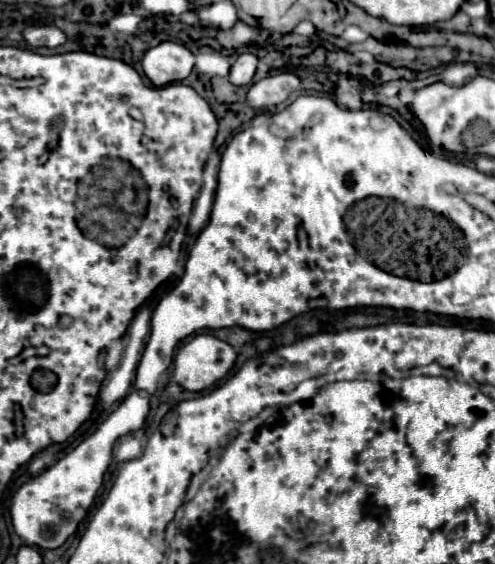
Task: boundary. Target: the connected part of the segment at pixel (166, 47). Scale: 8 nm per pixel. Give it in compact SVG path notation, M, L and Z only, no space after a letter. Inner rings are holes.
M162 42L142 58L142 70L154 86L184 80L194 68L194 54L176 42Z

